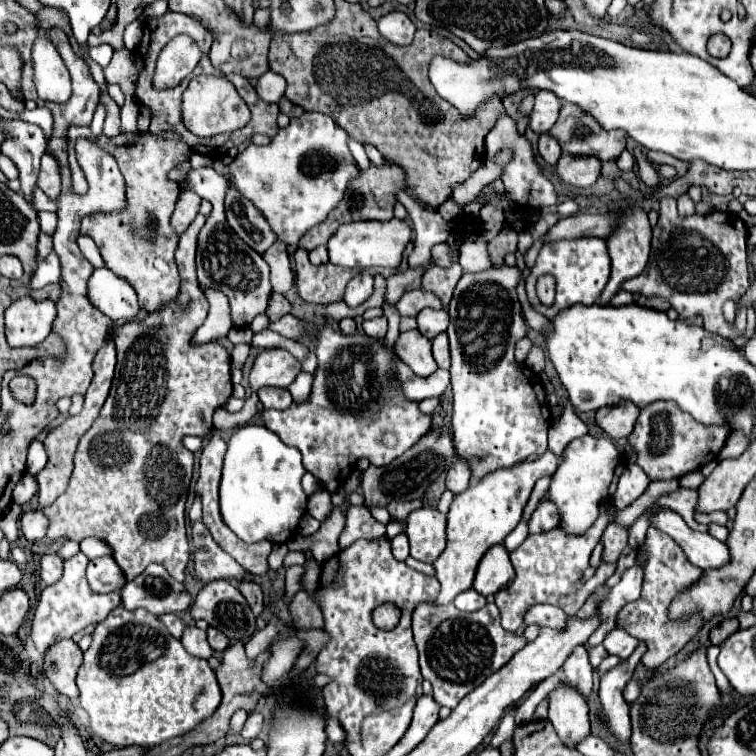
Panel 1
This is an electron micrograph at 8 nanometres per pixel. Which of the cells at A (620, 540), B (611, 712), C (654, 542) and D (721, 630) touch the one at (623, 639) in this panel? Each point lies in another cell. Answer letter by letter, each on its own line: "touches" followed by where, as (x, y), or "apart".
A: apart
B: touches (632, 653)
C: touches (629, 633)
D: apart

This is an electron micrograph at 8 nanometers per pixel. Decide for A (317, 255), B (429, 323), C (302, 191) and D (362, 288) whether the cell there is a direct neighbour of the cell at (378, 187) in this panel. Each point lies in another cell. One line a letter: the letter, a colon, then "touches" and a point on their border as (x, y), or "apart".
A: touches (317, 246)
B: apart
C: touches (332, 209)
D: apart

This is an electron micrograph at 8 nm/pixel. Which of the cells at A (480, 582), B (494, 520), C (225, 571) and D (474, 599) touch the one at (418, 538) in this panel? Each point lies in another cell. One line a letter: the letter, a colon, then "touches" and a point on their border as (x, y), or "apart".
A: apart
B: touches (445, 540)
C: apart
D: apart

